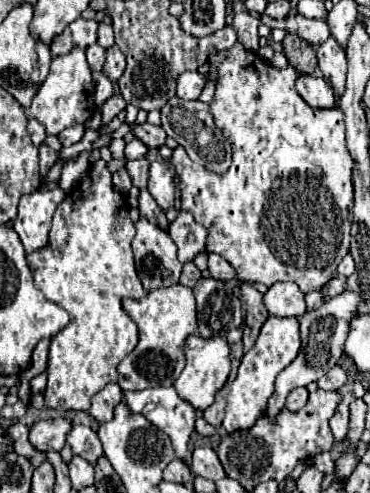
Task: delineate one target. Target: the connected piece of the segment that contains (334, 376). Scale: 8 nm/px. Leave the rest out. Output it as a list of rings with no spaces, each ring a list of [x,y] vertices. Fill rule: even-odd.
[[[336,365],[336,367],[332,367],[332,369],[318,381],[318,387],[320,387],[320,389],[326,389],[326,391],[336,391],[336,389],[340,389],[344,383],[346,383],[346,373],[344,373],[344,369],[342,369],[340,365]]]

